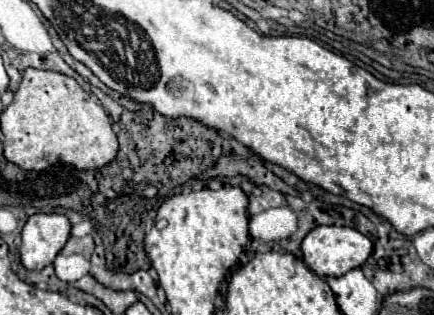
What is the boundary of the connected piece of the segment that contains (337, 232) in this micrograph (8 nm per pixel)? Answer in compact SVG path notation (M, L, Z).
M317 226L305 236L301 250L303 250L305 264L317 276L337 278L337 276L347 274L353 268L359 268L373 252L373 242L365 234L361 234L359 230L349 228L349 226Z

